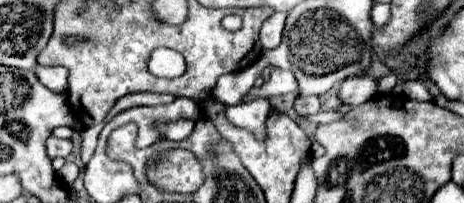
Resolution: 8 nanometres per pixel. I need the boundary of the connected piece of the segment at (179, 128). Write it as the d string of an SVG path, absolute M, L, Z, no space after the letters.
M180 120L180 122L166 122L166 124L158 124L158 130L168 138L168 140L184 140L192 134L194 122L192 120Z

